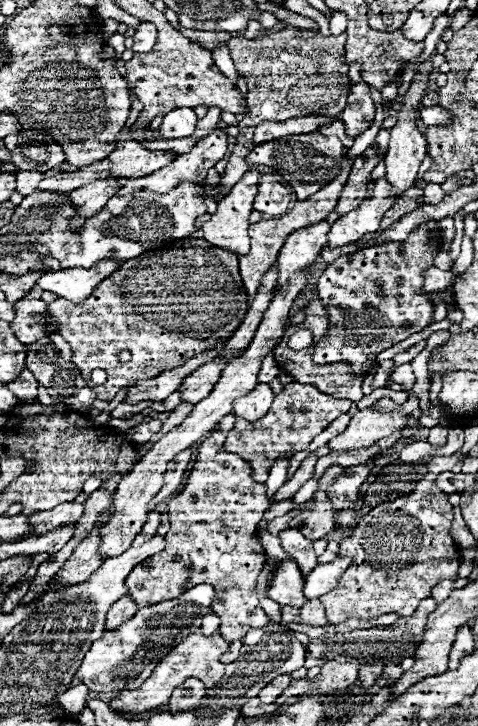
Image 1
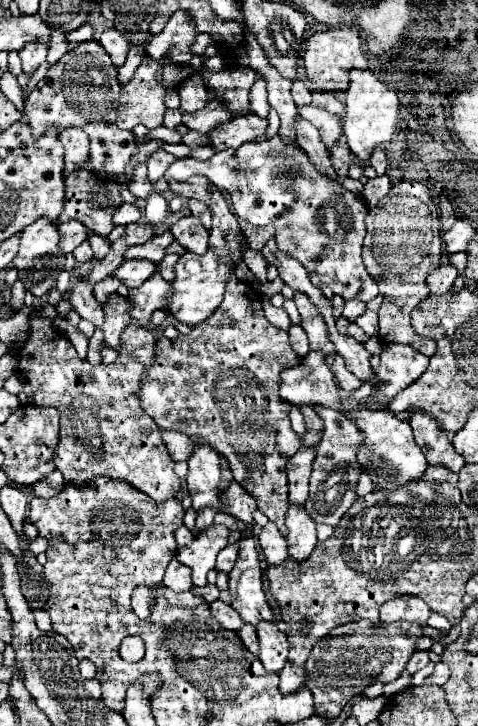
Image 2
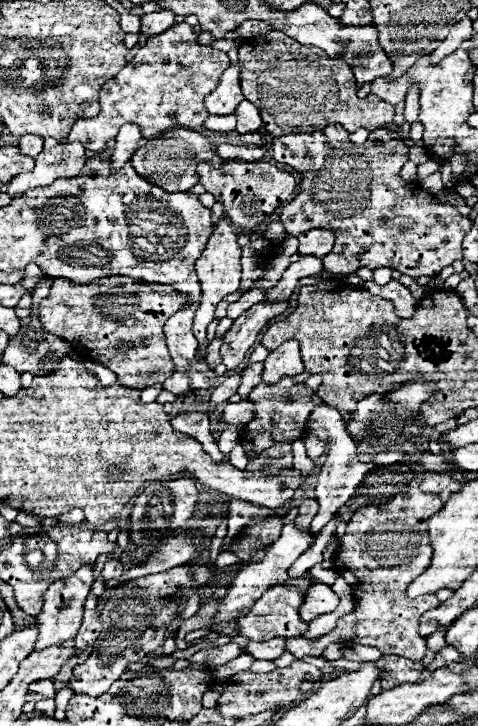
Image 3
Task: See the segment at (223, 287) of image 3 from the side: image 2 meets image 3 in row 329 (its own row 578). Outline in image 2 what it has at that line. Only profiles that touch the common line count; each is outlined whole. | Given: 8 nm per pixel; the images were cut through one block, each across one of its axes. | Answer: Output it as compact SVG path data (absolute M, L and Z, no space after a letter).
M212 524L196 536L194 544L178 550L176 560L186 564L192 570L194 586L206 586L208 584L206 576L214 568L218 552L228 546L228 534L230 534L230 530L226 526Z

